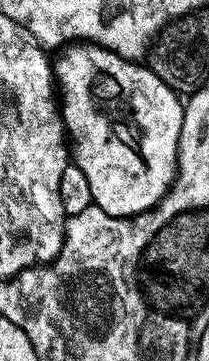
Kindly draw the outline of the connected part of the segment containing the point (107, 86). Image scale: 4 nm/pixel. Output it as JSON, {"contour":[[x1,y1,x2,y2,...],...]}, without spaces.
{"contour":[[73,41,51,63,51,75,61,86,61,115,69,130,71,159,89,186,92,202,108,215,129,216,129,87,163,89,167,86,151,69,100,47,98,43]]}

